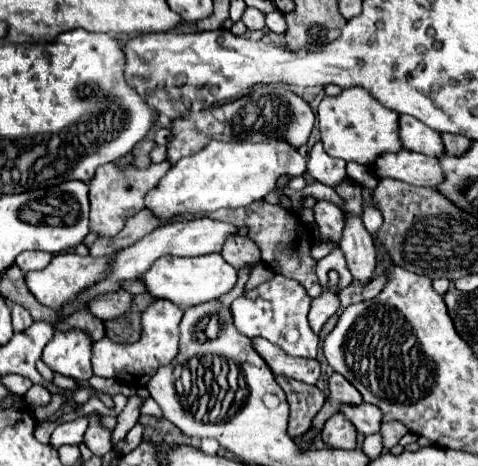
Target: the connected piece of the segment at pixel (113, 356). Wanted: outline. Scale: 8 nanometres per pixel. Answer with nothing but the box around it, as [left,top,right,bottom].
[93,300,183,388]

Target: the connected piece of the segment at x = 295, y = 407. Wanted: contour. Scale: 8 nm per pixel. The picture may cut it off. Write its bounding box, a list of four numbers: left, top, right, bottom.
[275,376,325,438]

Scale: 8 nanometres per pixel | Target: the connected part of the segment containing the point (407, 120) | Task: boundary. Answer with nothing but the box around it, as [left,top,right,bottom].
[399,116,445,156]

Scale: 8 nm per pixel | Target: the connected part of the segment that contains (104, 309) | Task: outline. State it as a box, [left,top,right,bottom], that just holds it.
[91,290,133,322]

